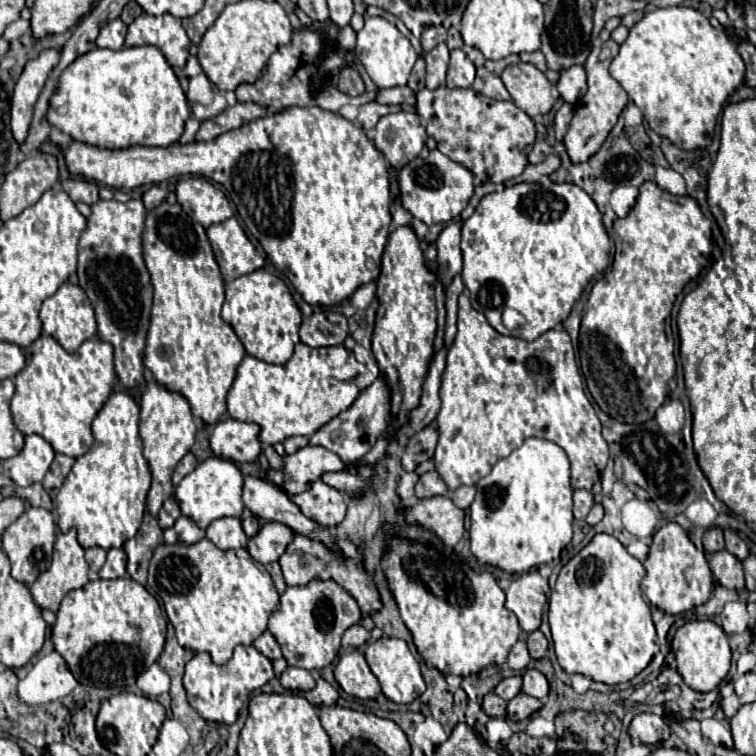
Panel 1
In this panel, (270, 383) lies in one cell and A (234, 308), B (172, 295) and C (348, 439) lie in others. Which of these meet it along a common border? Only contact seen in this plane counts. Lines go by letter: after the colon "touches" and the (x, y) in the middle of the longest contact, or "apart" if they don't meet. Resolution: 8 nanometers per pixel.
A: touches (272, 362)
B: touches (232, 384)
C: touches (342, 410)

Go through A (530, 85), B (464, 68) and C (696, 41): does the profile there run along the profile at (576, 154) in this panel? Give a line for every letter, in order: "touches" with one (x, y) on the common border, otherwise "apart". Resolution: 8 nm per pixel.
A: apart
B: apart
C: touches (617, 81)

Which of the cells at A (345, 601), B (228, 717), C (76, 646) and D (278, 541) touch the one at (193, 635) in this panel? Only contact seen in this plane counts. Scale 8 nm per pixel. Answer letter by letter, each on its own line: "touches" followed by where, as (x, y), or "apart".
A: touches (273, 612)
B: touches (228, 660)
C: touches (155, 596)
D: touches (253, 557)

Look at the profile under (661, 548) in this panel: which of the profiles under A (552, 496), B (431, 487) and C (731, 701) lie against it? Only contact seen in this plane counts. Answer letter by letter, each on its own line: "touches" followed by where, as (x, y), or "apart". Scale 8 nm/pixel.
A: apart
B: apart
C: apart

